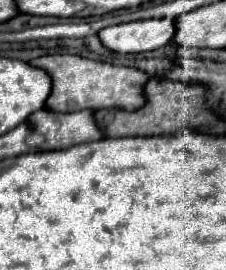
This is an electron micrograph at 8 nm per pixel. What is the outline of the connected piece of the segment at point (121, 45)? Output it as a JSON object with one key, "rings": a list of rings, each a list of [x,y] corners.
{"rings":[[[147,19],[105,27],[99,31],[101,43],[115,53],[153,51],[171,41],[175,35],[173,19]]]}

